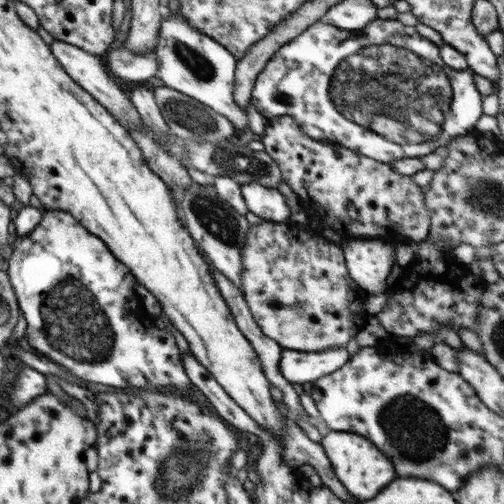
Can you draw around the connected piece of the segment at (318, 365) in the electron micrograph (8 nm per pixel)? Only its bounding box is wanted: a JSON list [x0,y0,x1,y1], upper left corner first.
[278,347,350,389]

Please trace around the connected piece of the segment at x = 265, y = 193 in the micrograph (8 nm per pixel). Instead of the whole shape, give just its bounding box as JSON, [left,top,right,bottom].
[241,182,291,222]

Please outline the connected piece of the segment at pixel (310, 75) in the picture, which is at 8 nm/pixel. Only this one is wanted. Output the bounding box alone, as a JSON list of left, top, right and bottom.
[251,18,484,163]

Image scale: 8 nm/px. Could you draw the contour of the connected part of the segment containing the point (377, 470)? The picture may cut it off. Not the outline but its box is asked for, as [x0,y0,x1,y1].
[320,431,396,500]

